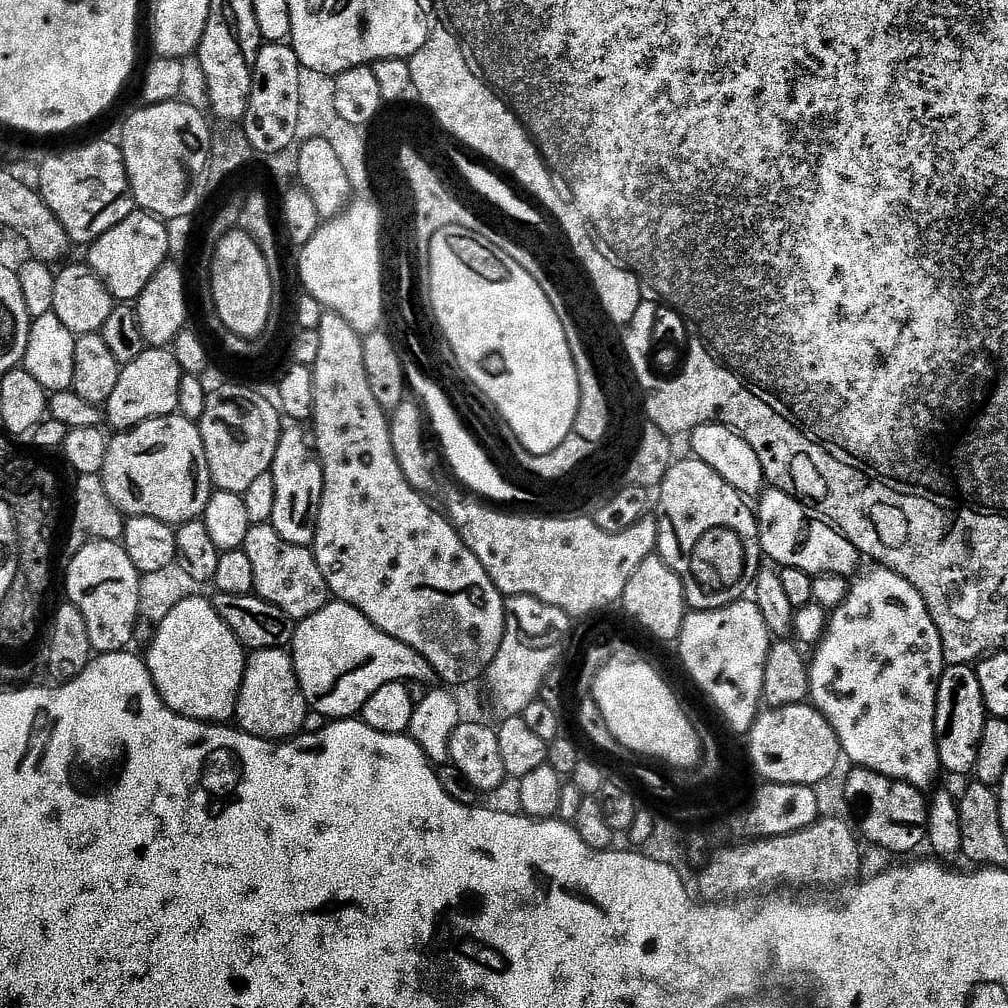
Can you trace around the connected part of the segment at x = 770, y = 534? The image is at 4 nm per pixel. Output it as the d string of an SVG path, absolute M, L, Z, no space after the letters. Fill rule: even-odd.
M783 487L770 488L759 497L760 508L758 504L761 553L774 559L780 568L798 568L813 578L821 576L823 572L855 577L858 572L856 563L862 560L862 556L839 528L824 518L808 521L807 503L801 502L791 491L783 492L780 489Z

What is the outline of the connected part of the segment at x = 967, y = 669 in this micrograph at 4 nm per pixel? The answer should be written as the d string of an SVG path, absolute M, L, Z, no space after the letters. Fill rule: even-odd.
M948 664L940 680L940 703L936 713L936 735L940 745L940 762L945 773L964 776L973 771L982 742L982 730L990 718L984 704L979 671L972 664Z

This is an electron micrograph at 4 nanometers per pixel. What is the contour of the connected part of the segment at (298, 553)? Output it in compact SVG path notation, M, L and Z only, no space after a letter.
M269 522L252 526L252 529L246 534L243 549L250 558L250 567L254 570L255 595L262 597L268 604L278 606L290 618L295 618L297 621L305 620L307 616L314 614L329 603L328 578L322 574L316 561L315 551L311 547L286 542L286 538L282 538L282 534L278 534L278 530Z

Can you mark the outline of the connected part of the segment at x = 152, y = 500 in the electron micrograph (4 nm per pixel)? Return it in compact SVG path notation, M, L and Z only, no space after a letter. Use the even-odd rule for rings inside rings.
M179 414L159 416L127 432L116 432L108 442L102 475L106 494L121 512L153 516L173 526L197 519L214 491L200 425Z

